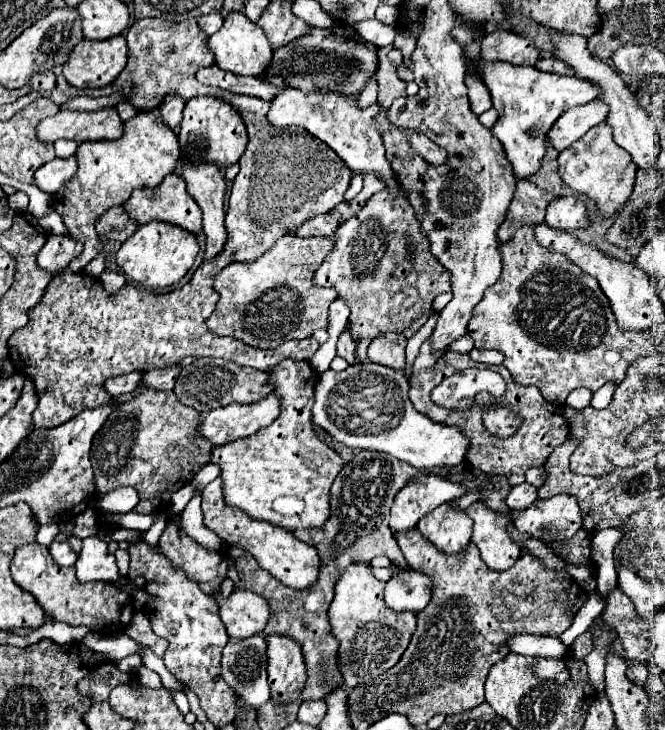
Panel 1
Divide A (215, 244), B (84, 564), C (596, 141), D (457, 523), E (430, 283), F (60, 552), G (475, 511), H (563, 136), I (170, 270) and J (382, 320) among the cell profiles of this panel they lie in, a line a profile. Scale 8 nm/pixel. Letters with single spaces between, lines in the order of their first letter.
A
B
C
D
E J
F
G
H
I

